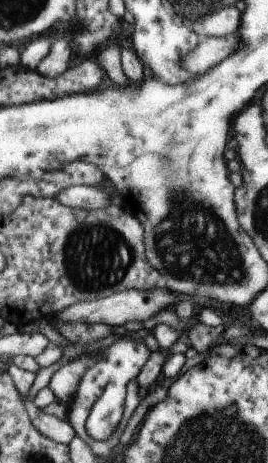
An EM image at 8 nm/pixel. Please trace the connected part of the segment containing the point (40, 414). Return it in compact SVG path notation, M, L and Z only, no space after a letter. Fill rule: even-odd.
M33 402L26 403L26 410L31 423L45 436L60 444L68 445L76 436L75 430L68 421L63 421L45 410L37 409Z

